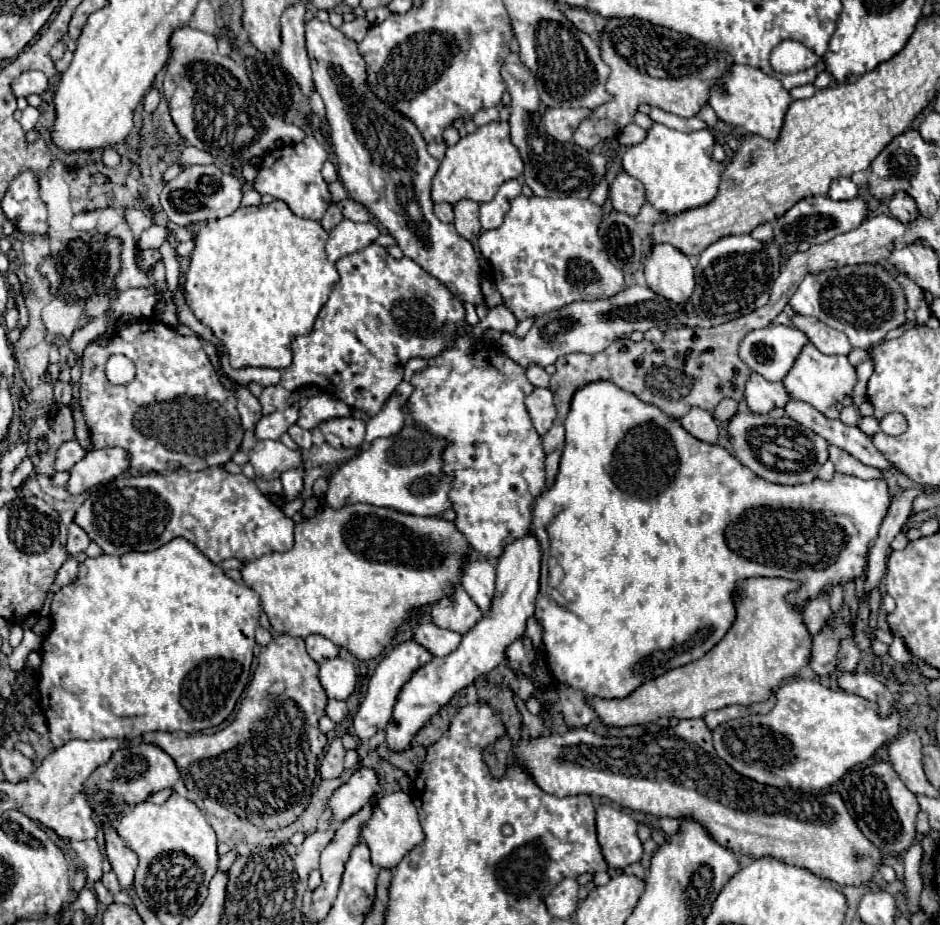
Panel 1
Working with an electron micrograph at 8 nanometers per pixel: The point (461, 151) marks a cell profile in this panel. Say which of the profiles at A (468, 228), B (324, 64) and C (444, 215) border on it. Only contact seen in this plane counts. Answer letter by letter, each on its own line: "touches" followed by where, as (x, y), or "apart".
A: touches (466, 198)
B: touches (432, 183)
C: touches (444, 202)

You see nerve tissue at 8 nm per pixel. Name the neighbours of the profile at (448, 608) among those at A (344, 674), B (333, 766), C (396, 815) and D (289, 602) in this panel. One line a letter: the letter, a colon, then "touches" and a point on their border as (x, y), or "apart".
A: apart
B: apart
C: apart
D: touches (445, 597)

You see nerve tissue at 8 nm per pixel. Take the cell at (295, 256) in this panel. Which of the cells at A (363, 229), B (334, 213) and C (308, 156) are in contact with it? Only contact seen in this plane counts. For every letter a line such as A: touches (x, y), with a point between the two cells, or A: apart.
A: touches (325, 250)
B: touches (323, 227)
C: touches (293, 212)

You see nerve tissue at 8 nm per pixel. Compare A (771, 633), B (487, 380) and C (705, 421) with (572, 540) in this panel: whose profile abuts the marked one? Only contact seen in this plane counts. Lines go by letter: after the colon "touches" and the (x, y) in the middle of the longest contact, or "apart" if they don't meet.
A: touches (720, 640)
B: touches (535, 500)
C: touches (693, 435)

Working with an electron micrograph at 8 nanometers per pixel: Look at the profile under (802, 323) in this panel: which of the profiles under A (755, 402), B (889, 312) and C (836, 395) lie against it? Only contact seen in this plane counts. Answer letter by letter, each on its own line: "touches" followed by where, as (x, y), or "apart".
A: apart
B: touches (828, 326)
C: touches (824, 352)

